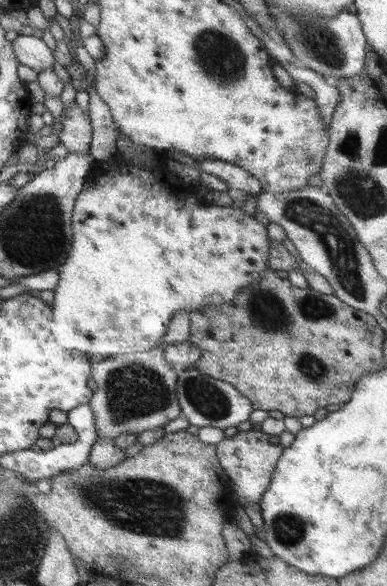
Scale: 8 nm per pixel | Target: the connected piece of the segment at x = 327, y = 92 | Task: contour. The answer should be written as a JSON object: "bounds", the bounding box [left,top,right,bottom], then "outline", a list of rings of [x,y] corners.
{"bounds":[279,62,339,128],"outline":[[[281,62],[279,65],[285,69],[294,82],[303,82],[313,89],[315,107],[319,111],[323,128],[328,128],[335,104],[339,101],[336,86],[309,68],[298,67],[287,62]]]}

